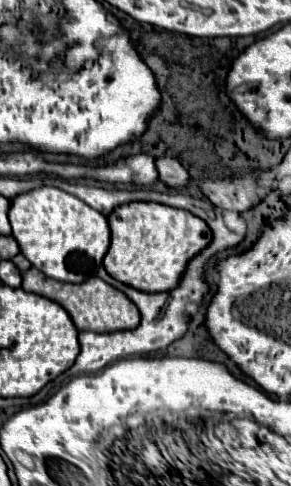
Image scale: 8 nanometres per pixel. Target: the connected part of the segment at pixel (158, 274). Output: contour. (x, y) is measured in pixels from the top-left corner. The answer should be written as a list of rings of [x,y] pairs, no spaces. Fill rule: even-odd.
[[[130,202],[108,216],[110,248],[104,256],[106,272],[136,290],[166,292],[178,280],[192,256],[210,242],[210,228],[198,216],[158,202]]]

